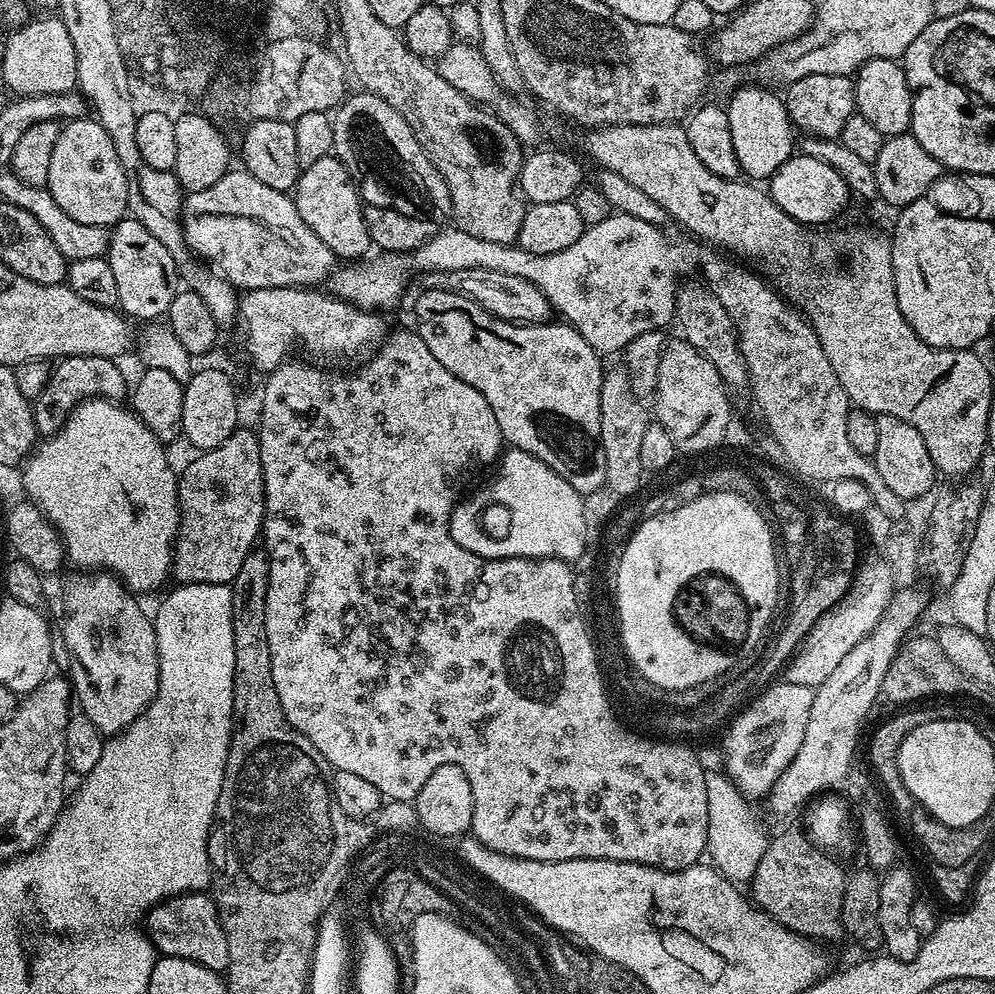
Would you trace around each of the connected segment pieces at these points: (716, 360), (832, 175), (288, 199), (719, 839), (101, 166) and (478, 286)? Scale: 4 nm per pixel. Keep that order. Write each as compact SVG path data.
M703 283L700 284L679 285L676 293L675 323L680 323L680 328L684 331L681 332L683 339L714 364L725 385L732 386L735 380L747 381L748 370L738 347L735 324L711 289Z
M793 154L782 167L770 178L770 195L772 201L790 218L805 226L817 226L832 220L850 201L850 193L842 174L834 170L834 166L826 166L826 162L818 162L818 158L810 158L803 154Z
M229 170L225 176L218 178L218 182L214 182L214 186L210 186L206 190L187 193L183 212L192 212L192 216L196 216L196 220L200 220L200 218L242 220L240 218L242 214L254 214L254 216L260 216L272 224L286 226L284 234L294 232L294 236L304 244L302 248L312 252L314 230L310 230L310 226L306 226L306 222L302 222L302 214L298 214L295 199L287 192L279 192L266 186L266 182L258 182L258 178L254 178L243 170L237 170L237 172Z
M712 768L705 771L707 804L707 855L711 863L723 876L735 884L751 881L758 863L768 849L769 835L750 816L745 797L736 789L727 773Z
M77 118L61 127L58 142L54 142L46 187L70 218L90 226L115 226L128 212L128 179L124 167L114 150L114 142L110 142L110 134L106 134L95 118Z
M462 270L461 272L425 272L422 276L424 288L458 289L462 295L475 300L490 314L508 320L512 324L543 324L553 315L554 309L548 302L546 294L534 286L534 282L526 282L526 278L514 278L514 274L502 274L498 270Z

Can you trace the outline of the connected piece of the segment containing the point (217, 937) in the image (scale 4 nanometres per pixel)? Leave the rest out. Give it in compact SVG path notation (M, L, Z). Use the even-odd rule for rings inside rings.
M207 891L183 892L180 896L169 896L152 909L146 931L152 947L160 956L186 958L198 966L206 966L206 970L211 972L227 973L230 942L226 942L226 930L220 921L216 902Z

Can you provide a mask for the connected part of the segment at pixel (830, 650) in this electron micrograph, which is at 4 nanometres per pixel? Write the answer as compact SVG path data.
M868 558L857 567L855 576L852 577L852 585L848 588L848 593L839 602L830 606L818 622L806 634L806 638L800 642L800 647L792 653L787 665L786 676L787 683L794 686L806 686L815 689L838 667L838 662L866 638L878 626L886 606L892 601L894 591L894 580L889 578L889 572L884 564Z

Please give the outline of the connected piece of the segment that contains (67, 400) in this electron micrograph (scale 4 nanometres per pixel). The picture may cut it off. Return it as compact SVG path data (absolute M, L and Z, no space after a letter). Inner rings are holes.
M66 356L57 359L55 364L46 386L34 402L36 430L41 437L54 435L68 421L72 409L82 400L99 398L120 402L129 395L130 380L124 377L124 372L116 365L119 363L115 359L107 356Z

